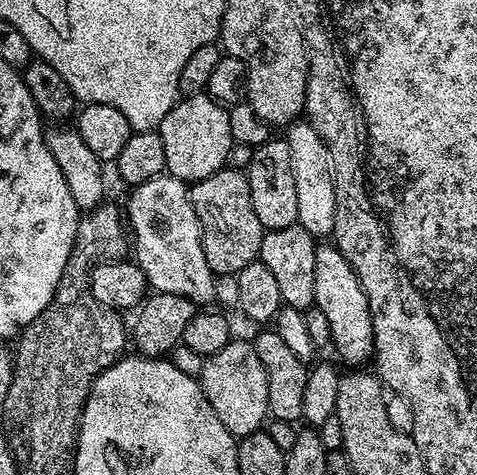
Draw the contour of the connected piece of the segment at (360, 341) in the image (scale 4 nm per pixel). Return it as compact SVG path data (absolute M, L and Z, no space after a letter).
M324 241L314 253L314 306L326 313L330 320L331 346L336 347L340 359L356 369L359 363L373 358L372 314L366 301L366 293L346 257L331 242Z

